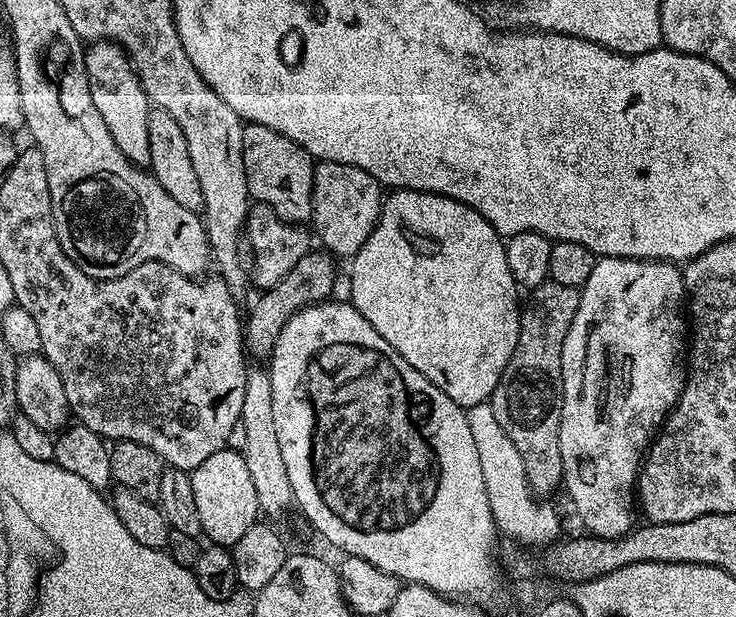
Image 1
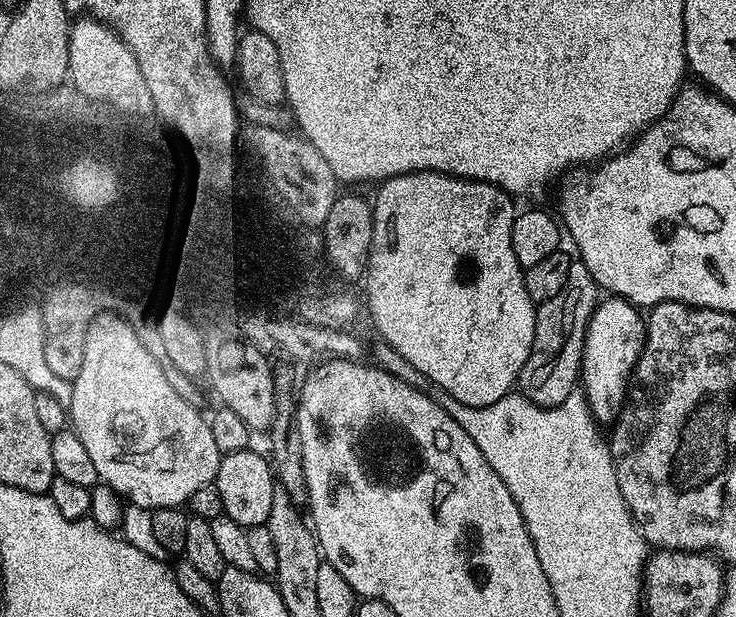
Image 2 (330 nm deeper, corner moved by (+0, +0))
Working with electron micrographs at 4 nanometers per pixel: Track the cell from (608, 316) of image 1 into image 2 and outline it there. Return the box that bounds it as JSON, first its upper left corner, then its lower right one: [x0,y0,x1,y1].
[579,298,646,426]

